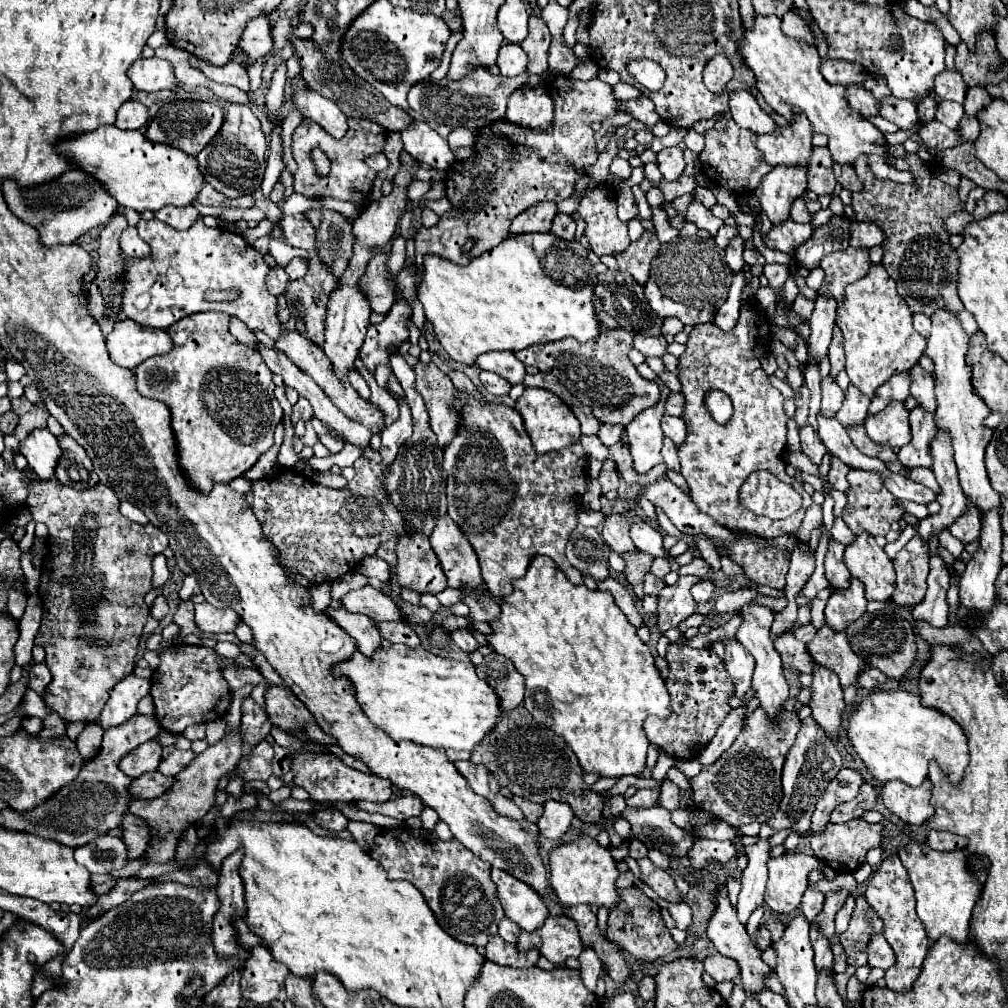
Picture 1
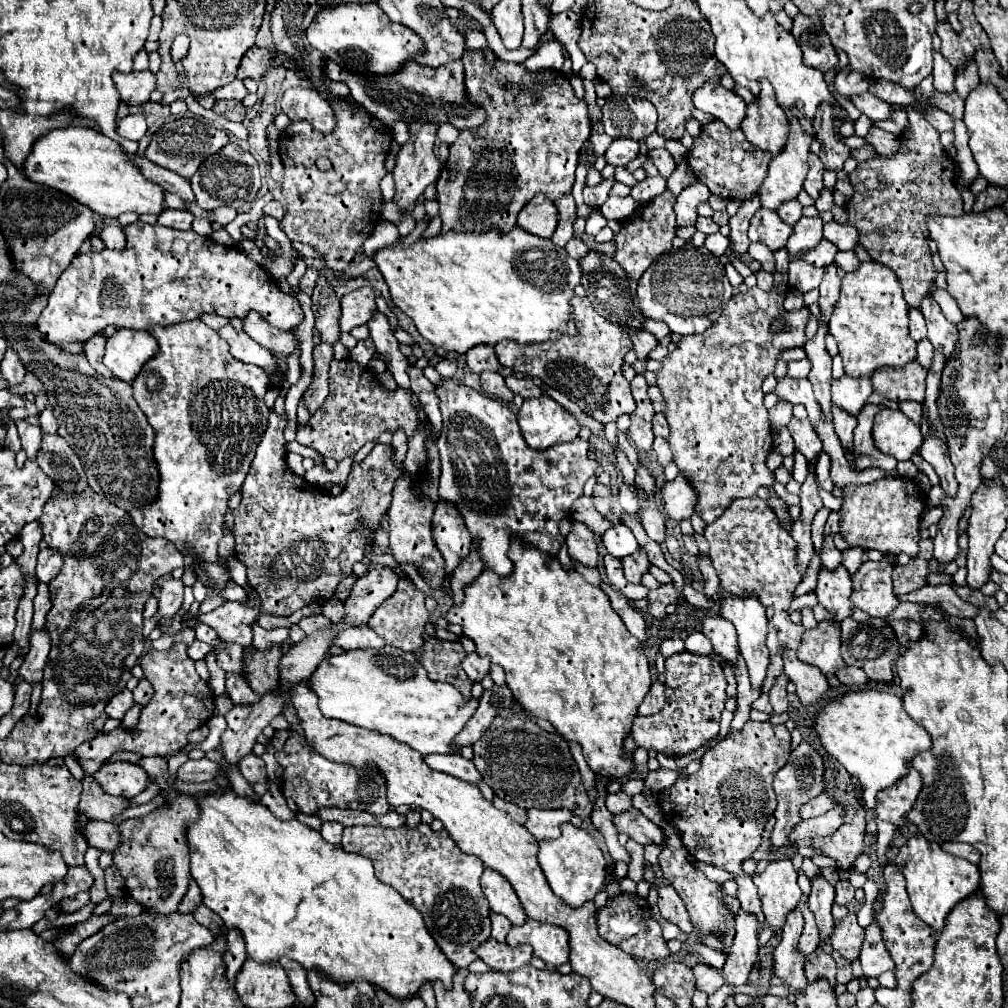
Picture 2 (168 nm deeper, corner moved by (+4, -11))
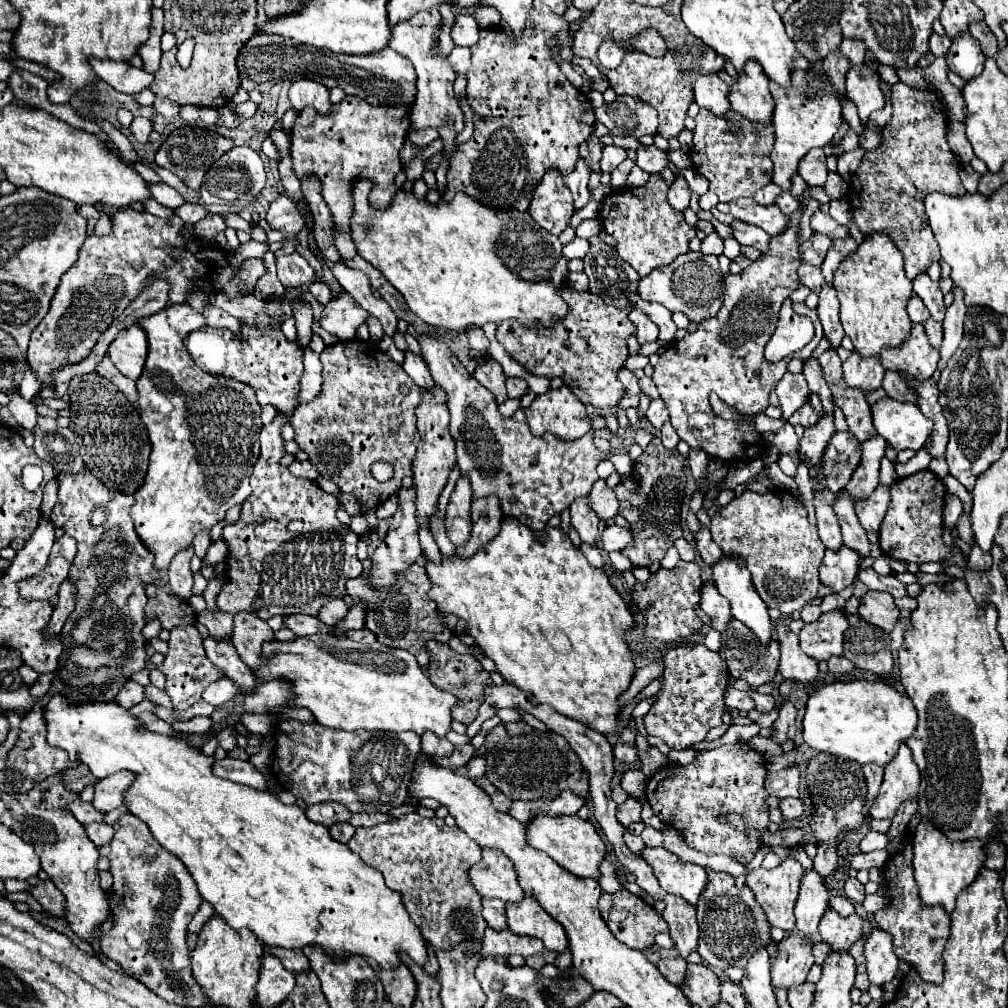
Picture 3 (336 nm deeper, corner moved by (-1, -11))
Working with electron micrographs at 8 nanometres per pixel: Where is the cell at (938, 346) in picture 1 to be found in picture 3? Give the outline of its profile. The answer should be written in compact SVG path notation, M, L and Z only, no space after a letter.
M928 273L918 275L918 279L914 279L914 293L924 301L930 315L936 321L942 321L942 317L946 313L946 305L944 305L944 295L938 287L938 281L932 281L928 277Z

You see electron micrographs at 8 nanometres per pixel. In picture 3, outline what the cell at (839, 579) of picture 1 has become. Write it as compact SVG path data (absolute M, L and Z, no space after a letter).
M814 499L814 513L816 513L816 527L818 527L818 535L824 541L824 545L832 551L840 549L842 545L842 533L840 533L840 525L838 525L838 517L832 509L830 503Z

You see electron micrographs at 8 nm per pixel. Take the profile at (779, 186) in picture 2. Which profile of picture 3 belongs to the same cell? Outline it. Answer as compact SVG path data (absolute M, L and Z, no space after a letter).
M812 61L810 69L794 69L794 77L790 81L790 87L780 87L774 81L770 81L770 93L774 97L774 149L770 153L774 163L774 177L772 181L780 185L784 191L790 189L792 175L798 173L800 159L812 149L812 147L824 147L832 141L836 131L842 125L842 107L836 95L834 85L830 83L822 61Z

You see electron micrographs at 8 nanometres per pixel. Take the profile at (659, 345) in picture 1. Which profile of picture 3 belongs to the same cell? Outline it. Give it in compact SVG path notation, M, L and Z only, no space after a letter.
M632 309L630 311L630 321L636 325L638 343L650 343L650 341L658 339L658 327L640 309Z

